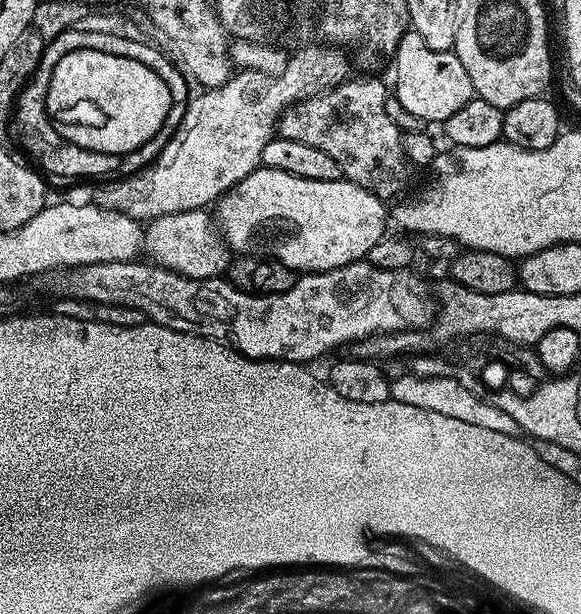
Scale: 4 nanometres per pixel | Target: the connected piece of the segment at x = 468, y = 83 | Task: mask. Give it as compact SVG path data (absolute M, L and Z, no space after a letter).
M408 32L400 40L398 49L392 55L394 61L394 86L392 82L392 94L398 97L398 102L414 118L422 122L438 122L445 124L452 112L464 108L470 98L475 97L472 88L472 80L468 80L468 72L464 64L454 54L453 50L437 50L424 42L419 34Z

